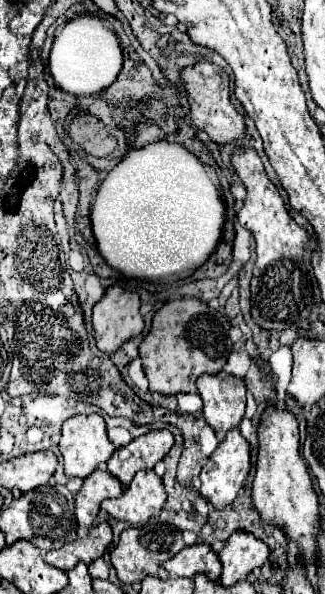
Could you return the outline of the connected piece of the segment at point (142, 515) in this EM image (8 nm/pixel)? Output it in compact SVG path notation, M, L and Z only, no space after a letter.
M141 470L135 474L133 482L123 490L119 498L109 498L101 502L101 508L123 522L133 526L145 524L151 516L159 514L167 500L163 482L153 470Z

